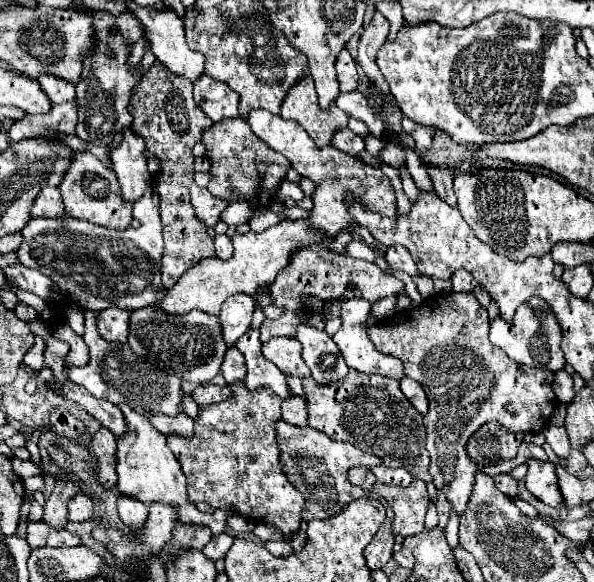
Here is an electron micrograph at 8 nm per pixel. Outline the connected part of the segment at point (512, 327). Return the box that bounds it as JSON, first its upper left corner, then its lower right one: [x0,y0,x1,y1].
[489,296,567,372]

